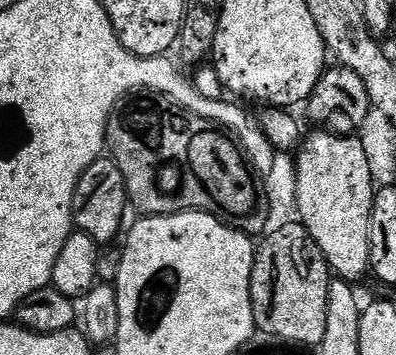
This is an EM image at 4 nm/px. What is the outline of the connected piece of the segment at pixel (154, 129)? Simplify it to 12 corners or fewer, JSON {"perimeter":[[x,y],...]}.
{"perimeter":[[161,91],[115,103],[105,148],[142,215],[228,207],[188,163],[194,114]]}

